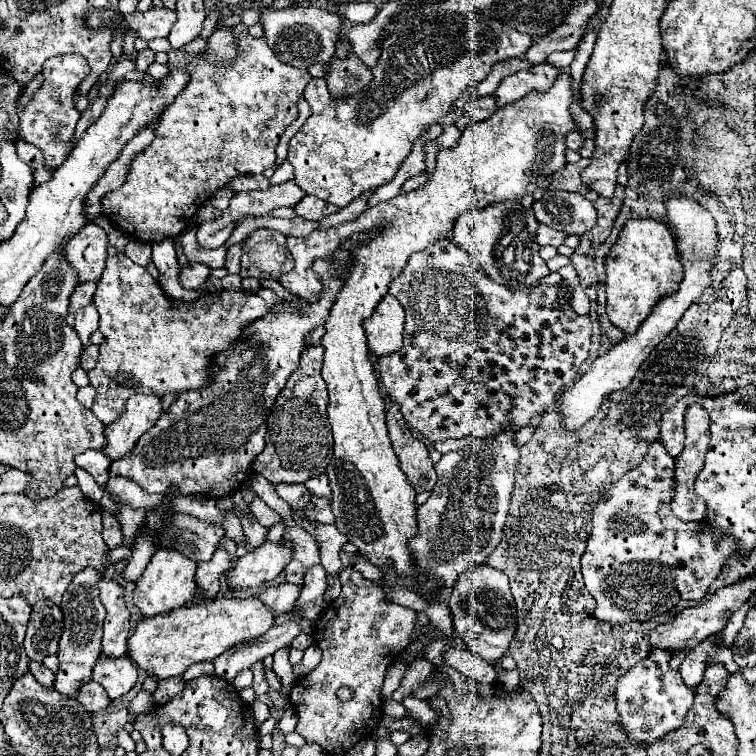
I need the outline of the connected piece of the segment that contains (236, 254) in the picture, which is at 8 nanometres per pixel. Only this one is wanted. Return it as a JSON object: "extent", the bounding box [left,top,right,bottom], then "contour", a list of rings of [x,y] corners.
{"extent":[224,244,242,274],"contour":[[[236,244],[228,250],[226,254],[226,262],[224,262],[224,268],[232,274],[236,274],[240,270],[240,256],[242,256],[242,244]]]}

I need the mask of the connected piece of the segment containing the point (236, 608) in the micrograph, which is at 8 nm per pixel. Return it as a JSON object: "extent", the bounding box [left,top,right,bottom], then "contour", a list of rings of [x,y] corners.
{"extent":[128,596,274,680],"contour":[[[218,596],[212,604],[196,604],[180,612],[142,618],[128,638],[128,656],[152,678],[166,680],[180,676],[196,662],[212,662],[228,648],[250,642],[266,634],[274,624],[274,616],[258,602],[258,598],[224,598]]]}

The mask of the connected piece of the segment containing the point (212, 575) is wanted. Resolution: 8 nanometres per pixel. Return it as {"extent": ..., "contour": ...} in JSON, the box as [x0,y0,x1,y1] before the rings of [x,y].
{"extent":[196,546,232,596],"contour":[[[218,546],[214,556],[208,562],[200,562],[196,570],[196,582],[208,596],[216,596],[220,590],[220,578],[226,576],[228,568],[232,566],[232,558],[226,552],[226,548]]]}

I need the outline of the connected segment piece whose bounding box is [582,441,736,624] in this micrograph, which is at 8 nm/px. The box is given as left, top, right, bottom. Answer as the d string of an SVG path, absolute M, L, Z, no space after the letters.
M660 441L648 448L644 462L614 484L606 500L600 500L592 514L592 534L582 556L582 576L588 592L596 598L596 618L610 624L624 624L632 620L650 620L652 614L670 612L672 604L680 600L702 600L710 584L720 574L722 566L736 552L736 540L728 532L713 532L708 522L686 524L674 516L670 502L674 498L675 460Z

